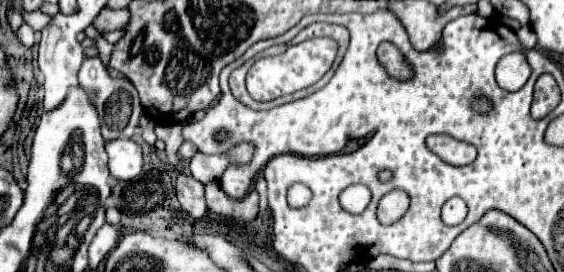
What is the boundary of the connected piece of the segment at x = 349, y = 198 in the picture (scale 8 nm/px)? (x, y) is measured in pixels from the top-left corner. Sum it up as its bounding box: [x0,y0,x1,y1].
[340,186,370,214]

